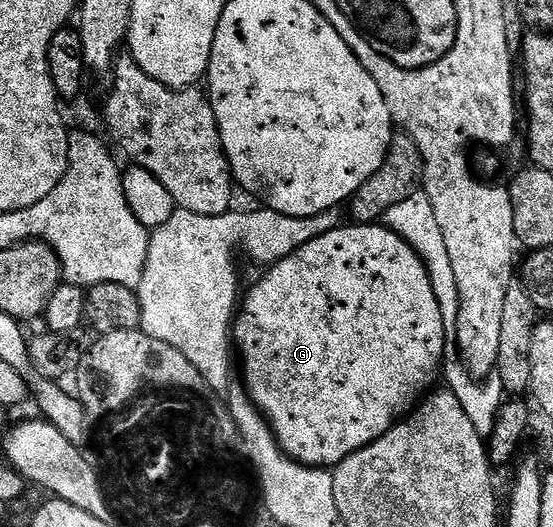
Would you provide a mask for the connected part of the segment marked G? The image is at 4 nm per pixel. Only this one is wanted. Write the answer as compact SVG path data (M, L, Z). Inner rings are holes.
M341 225L337 229L333 229L329 233L325 233L321 237L317 237L313 241L309 241L309 245L301 245L301 249L297 249L297 253L293 253L289 257L280 259L278 263L272 263L266 268L267 271L255 284L251 287L251 292L244 294L241 299L241 306L238 308L237 314L233 320L233 347L237 352L237 359L243 362L243 383L251 402L258 407L260 414L266 419L271 432L275 434L275 440L279 442L279 450L283 454L288 455L291 459L304 463L307 467L321 467L324 469L334 469L341 461L345 461L345 457L349 457L353 453L357 453L357 449L365 449L365 445L369 445L373 441L380 439L390 427L395 426L400 419L404 418L420 402L421 397L428 394L431 382L440 374L441 368L444 366L444 351L446 349L445 325L442 324L441 310L437 303L437 296L433 293L433 284L430 280L429 273L426 271L426 265L421 257L415 252L405 240L397 233L391 231L384 225Z

